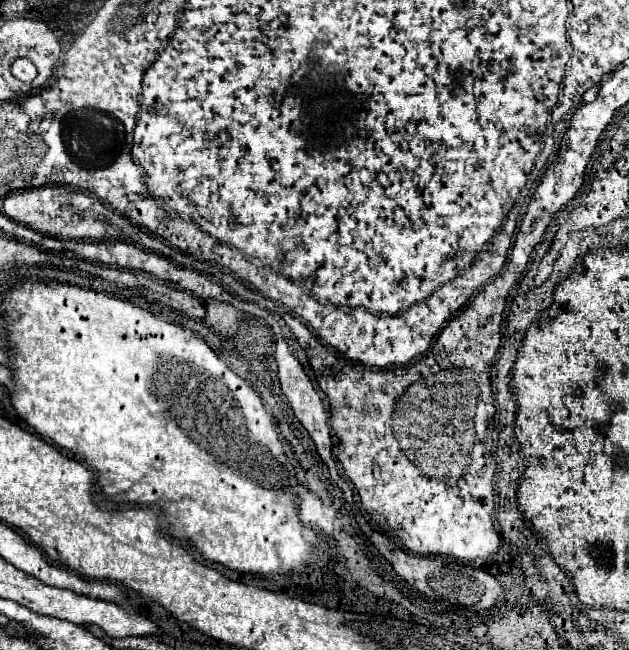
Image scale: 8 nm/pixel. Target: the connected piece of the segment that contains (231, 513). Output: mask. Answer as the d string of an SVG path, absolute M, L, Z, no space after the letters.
M24 280L14 284L10 290L4 292L2 320L6 322L8 330L8 354L10 354L8 368L12 370L12 382L14 382L14 388L10 390L10 402L16 408L18 416L28 426L32 426L34 432L40 434L42 438L50 438L56 446L76 456L82 456L88 468L96 472L96 482L100 490L108 498L112 498L112 502L148 504L148 508L156 506L166 516L170 536L190 542L204 558L220 562L236 572L284 574L288 570L298 570L304 566L304 562L308 562L312 546L302 538L302 522L292 502L296 496L294 492L296 470L292 460L284 452L274 420L264 410L260 396L240 376L236 376L230 368L226 368L226 364L208 348L208 344L202 338L120 298L110 298L108 294L62 282Z

